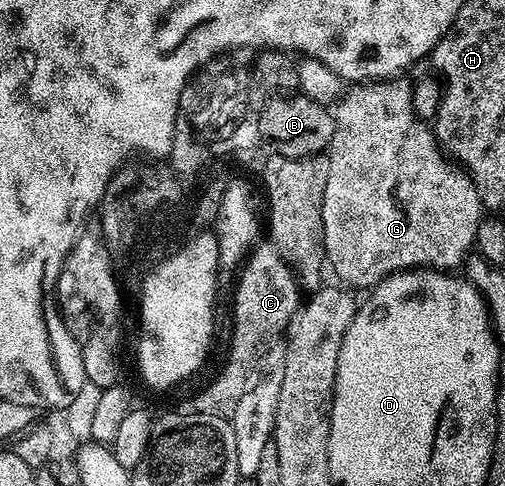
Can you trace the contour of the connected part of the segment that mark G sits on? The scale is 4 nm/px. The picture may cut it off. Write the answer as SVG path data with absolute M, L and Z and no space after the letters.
M392 79L390 81L372 81L370 83L355 83L351 89L338 98L333 109L335 130L329 148L326 150L327 178L325 179L325 195L321 207L323 220L323 252L331 249L331 245L339 245L339 265L329 267L340 282L349 287L352 281L359 281L355 287L359 291L367 291L400 271L409 269L438 269L440 271L455 271L467 260L475 245L475 236L480 221L485 217L485 202L479 196L479 189L471 182L470 177L456 162L450 160L439 147L432 126L426 120L420 120L411 105L412 82L407 79Z

